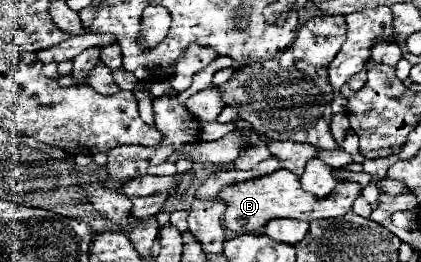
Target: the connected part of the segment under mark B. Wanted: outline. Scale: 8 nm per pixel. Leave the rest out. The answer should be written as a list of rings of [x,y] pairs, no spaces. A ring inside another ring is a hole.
[[[274,171],[264,177],[240,181],[234,185],[226,185],[220,189],[218,197],[226,203],[226,213],[224,213],[224,227],[234,231],[234,233],[256,233],[266,225],[266,221],[280,219],[280,217],[292,217],[292,219],[304,219],[304,221],[314,221],[314,219],[324,219],[324,217],[342,217],[348,213],[352,207],[354,199],[360,193],[358,183],[338,183],[336,189],[326,197],[326,199],[316,199],[314,195],[306,193],[300,187],[300,179],[286,171]]]

